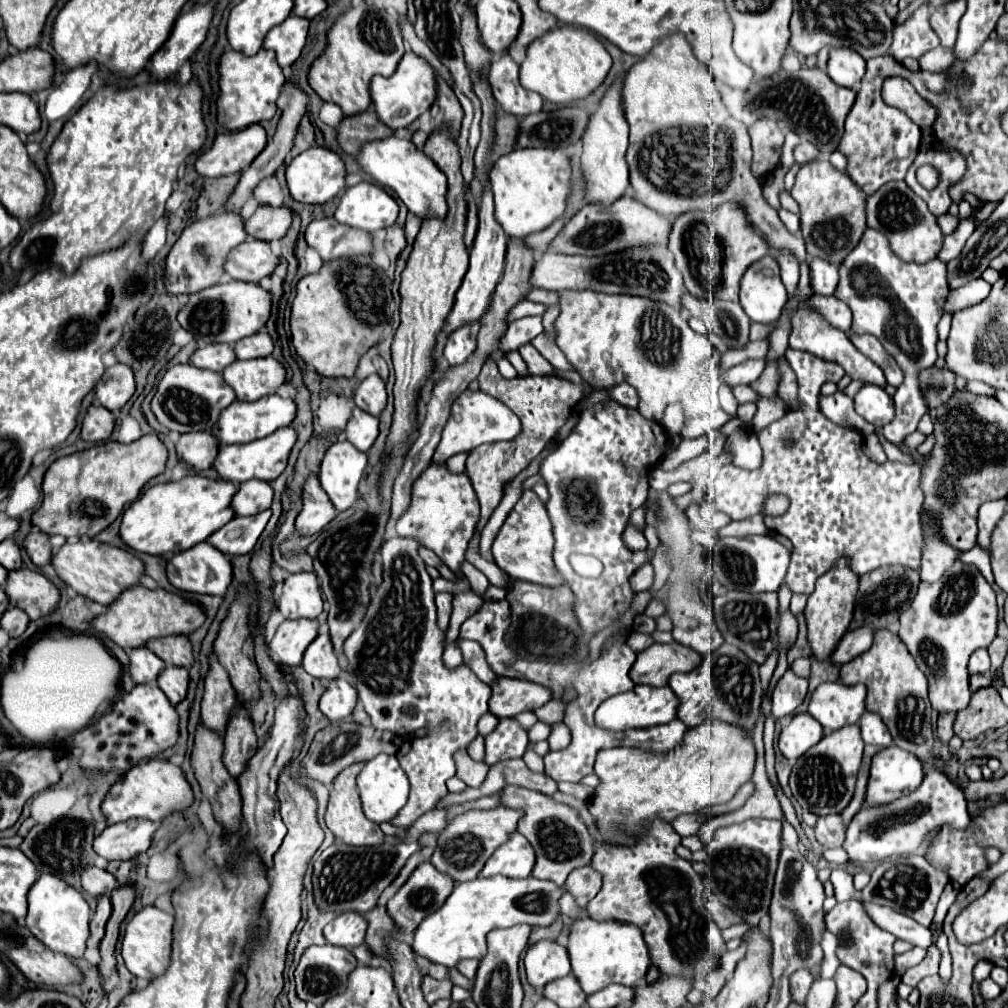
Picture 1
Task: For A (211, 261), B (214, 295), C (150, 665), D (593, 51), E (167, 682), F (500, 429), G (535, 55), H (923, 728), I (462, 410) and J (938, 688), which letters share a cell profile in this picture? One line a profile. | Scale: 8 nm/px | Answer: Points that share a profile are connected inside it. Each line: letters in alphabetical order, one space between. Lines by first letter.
A
B
C
D G
E
F I
H
J

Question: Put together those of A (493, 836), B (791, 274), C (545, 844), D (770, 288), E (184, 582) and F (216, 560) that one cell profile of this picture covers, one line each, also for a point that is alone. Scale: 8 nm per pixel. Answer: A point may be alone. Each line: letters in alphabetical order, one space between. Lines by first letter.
A
B
C
D
E F

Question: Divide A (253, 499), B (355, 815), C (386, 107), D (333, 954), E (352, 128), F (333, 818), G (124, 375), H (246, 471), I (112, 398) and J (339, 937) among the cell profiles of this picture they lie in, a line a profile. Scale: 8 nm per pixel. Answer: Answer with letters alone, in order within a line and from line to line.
A
B F
C
D
E
G I
H
J

